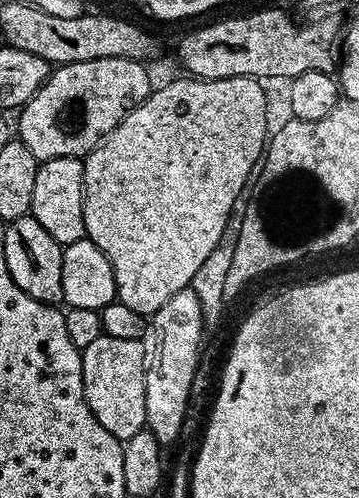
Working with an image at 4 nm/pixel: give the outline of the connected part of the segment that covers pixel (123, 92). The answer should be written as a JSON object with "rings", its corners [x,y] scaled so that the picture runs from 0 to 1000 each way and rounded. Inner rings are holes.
{"rings":[[[292,114],[156,133],[131,167],[50,225],[47,275],[103,321],[237,315],[376,215],[407,203],[426,165],[384,118]]]}

